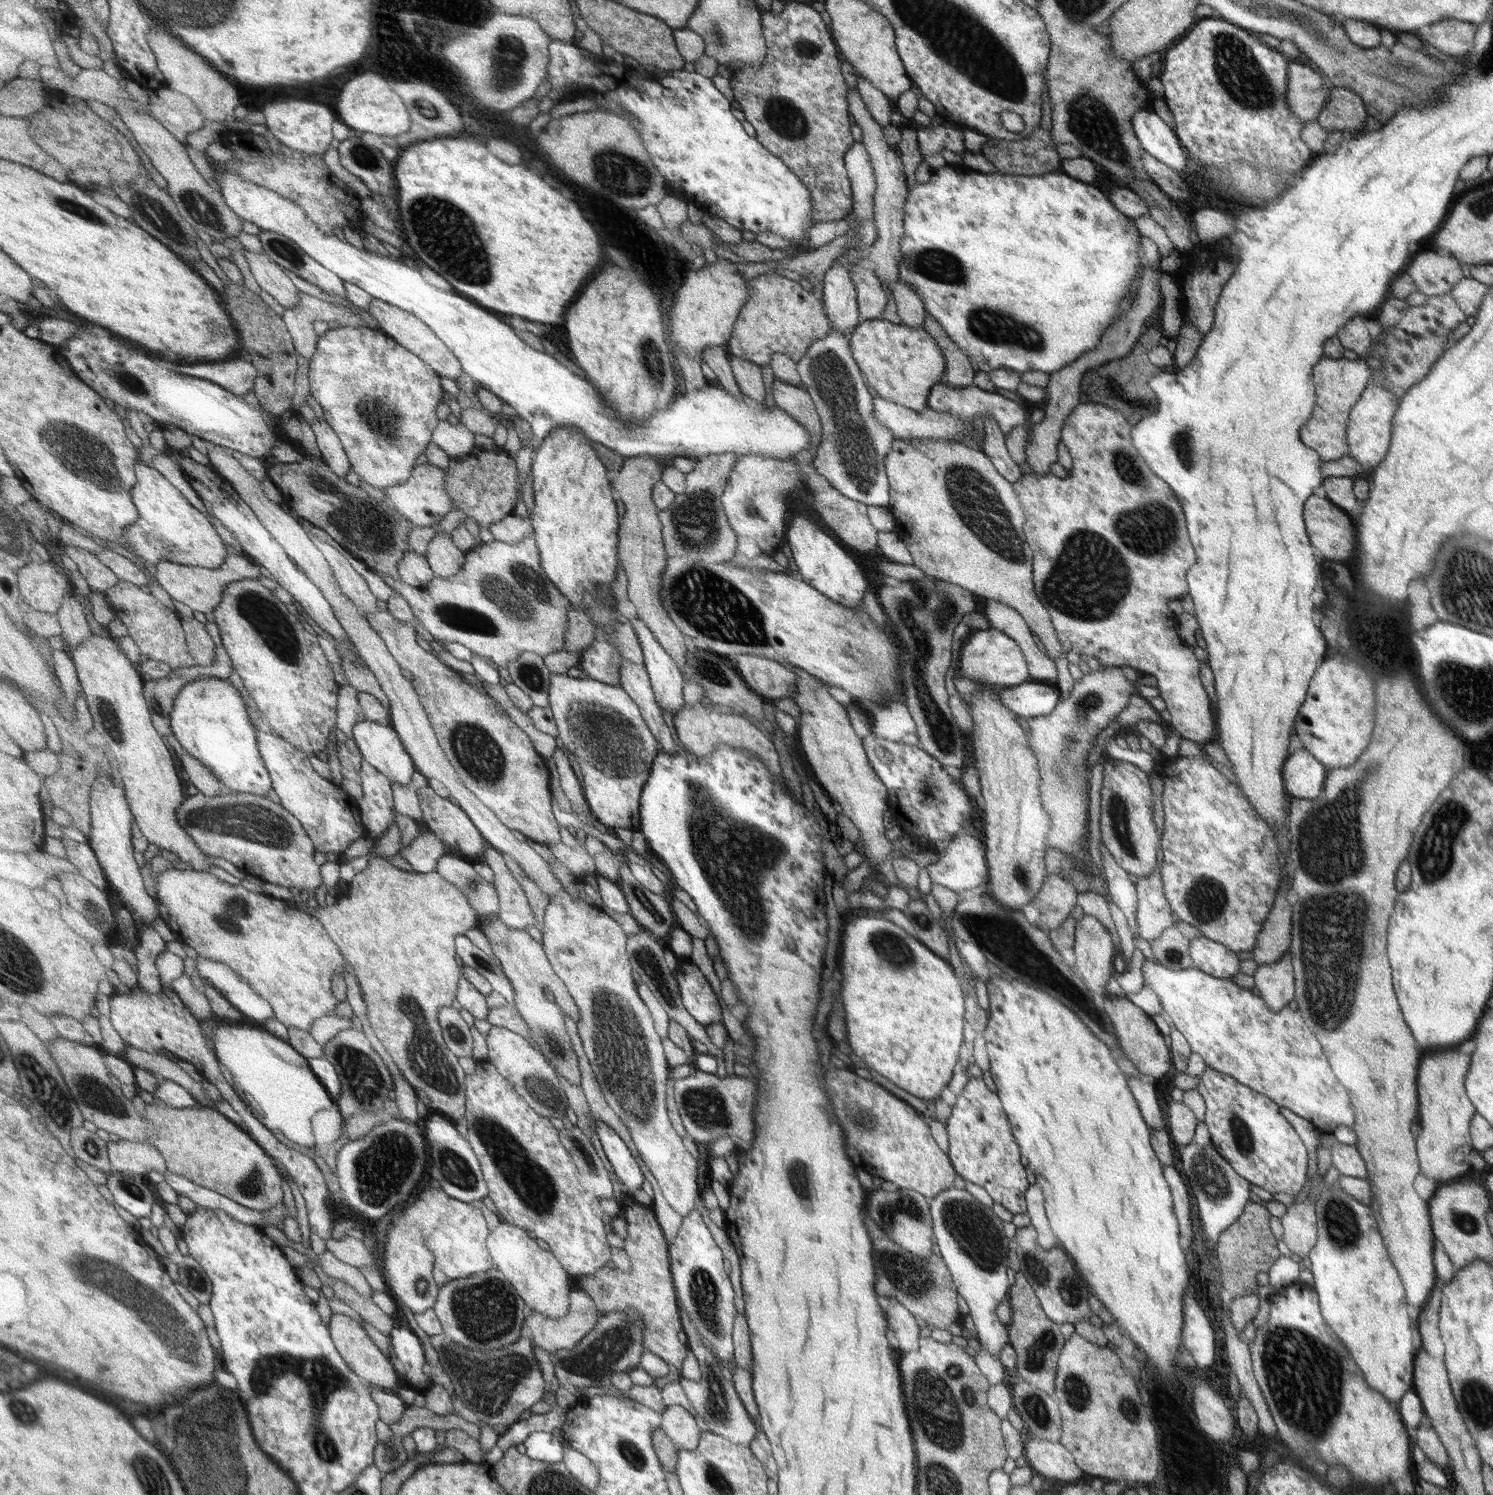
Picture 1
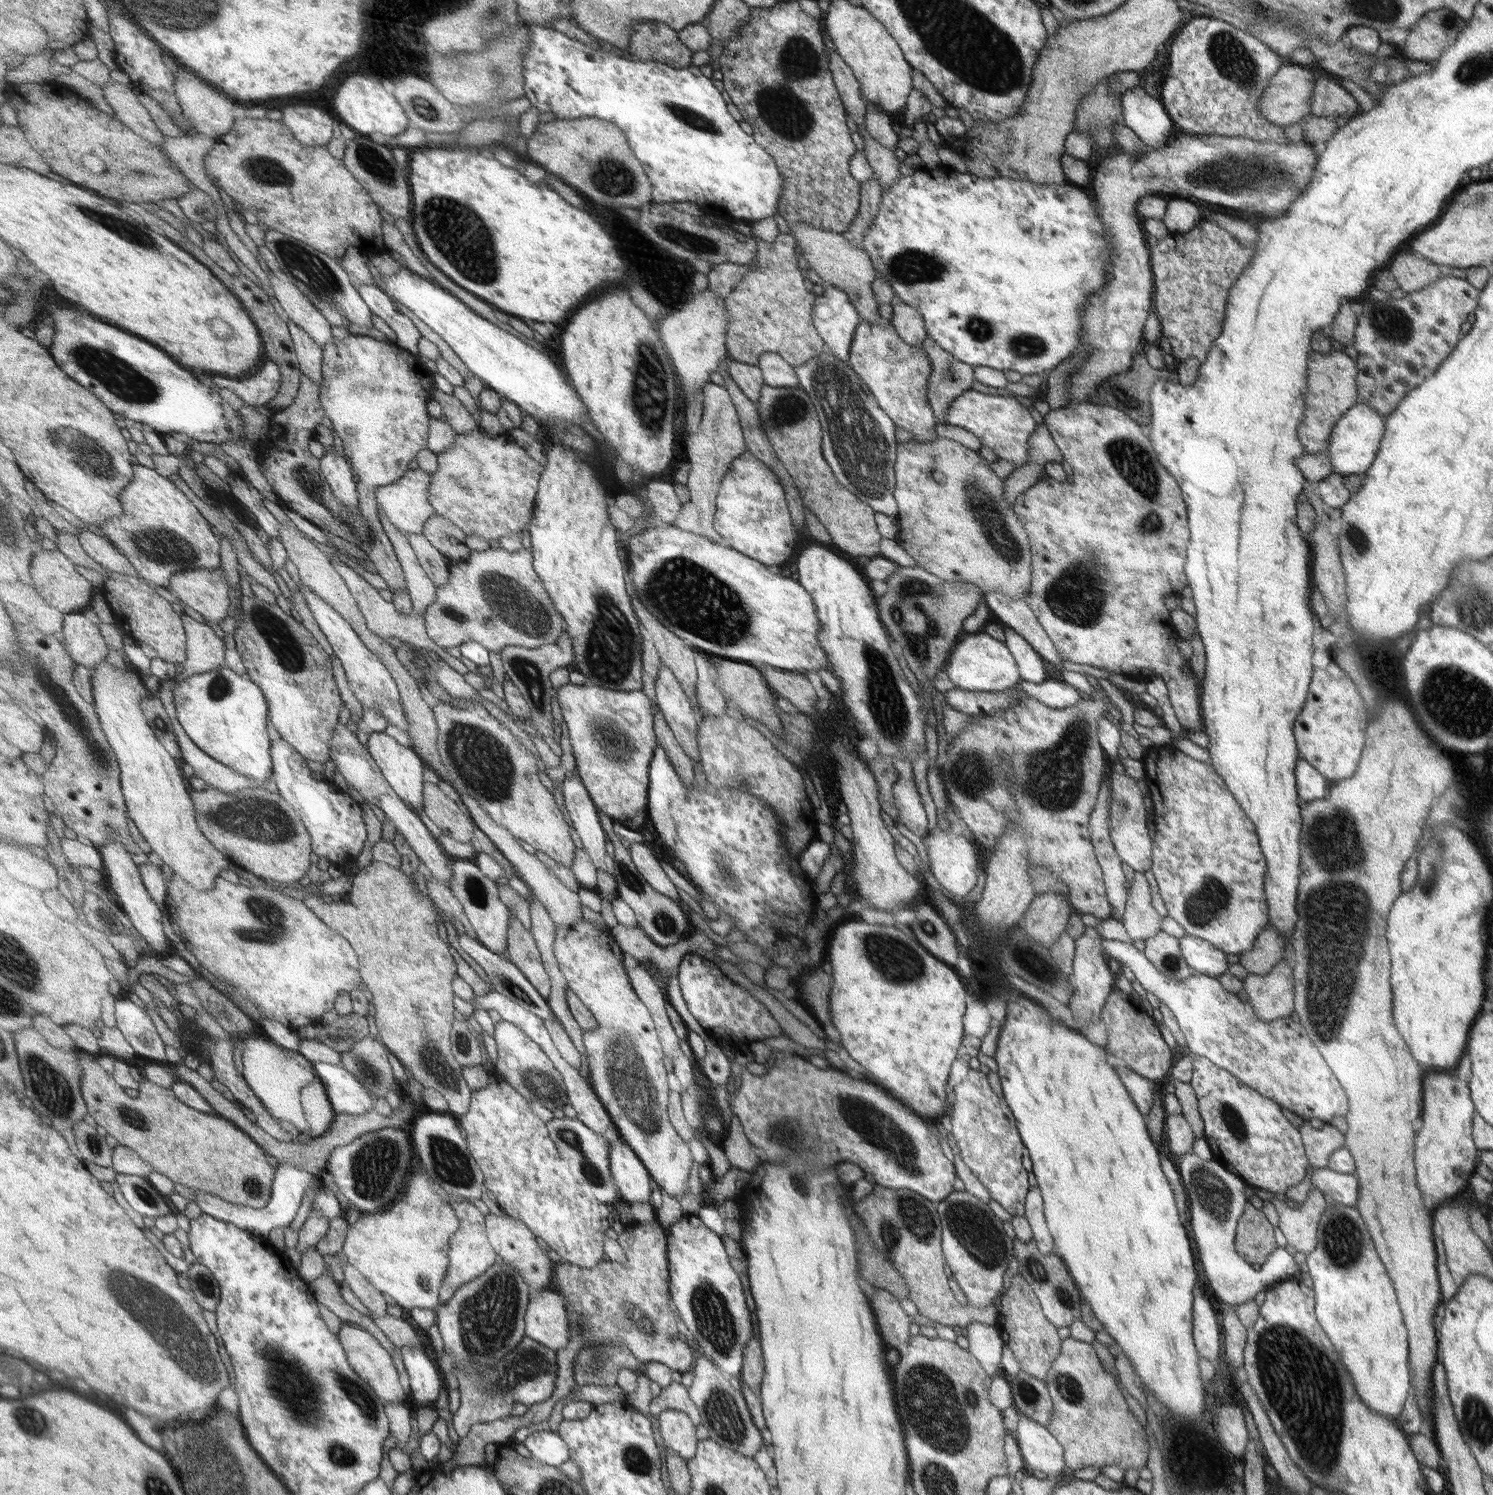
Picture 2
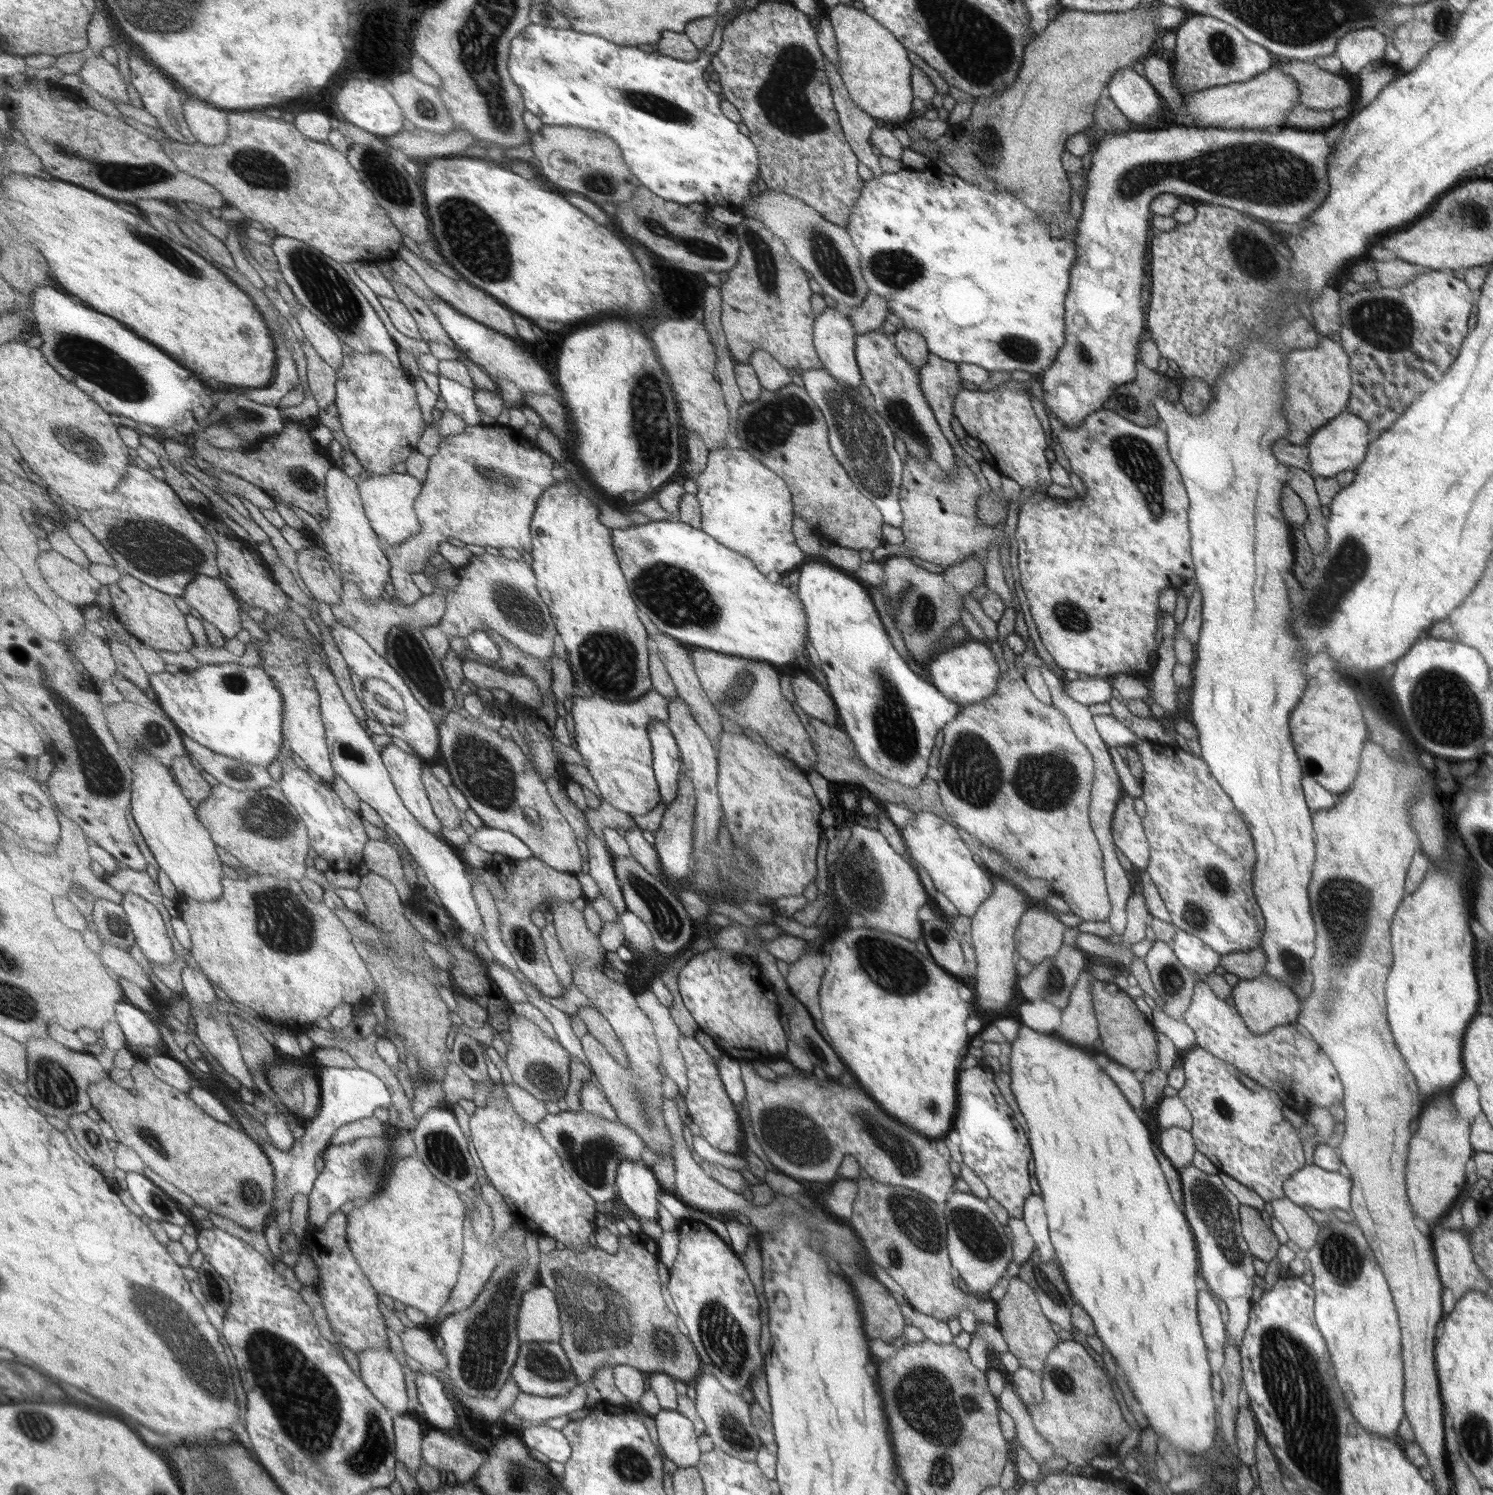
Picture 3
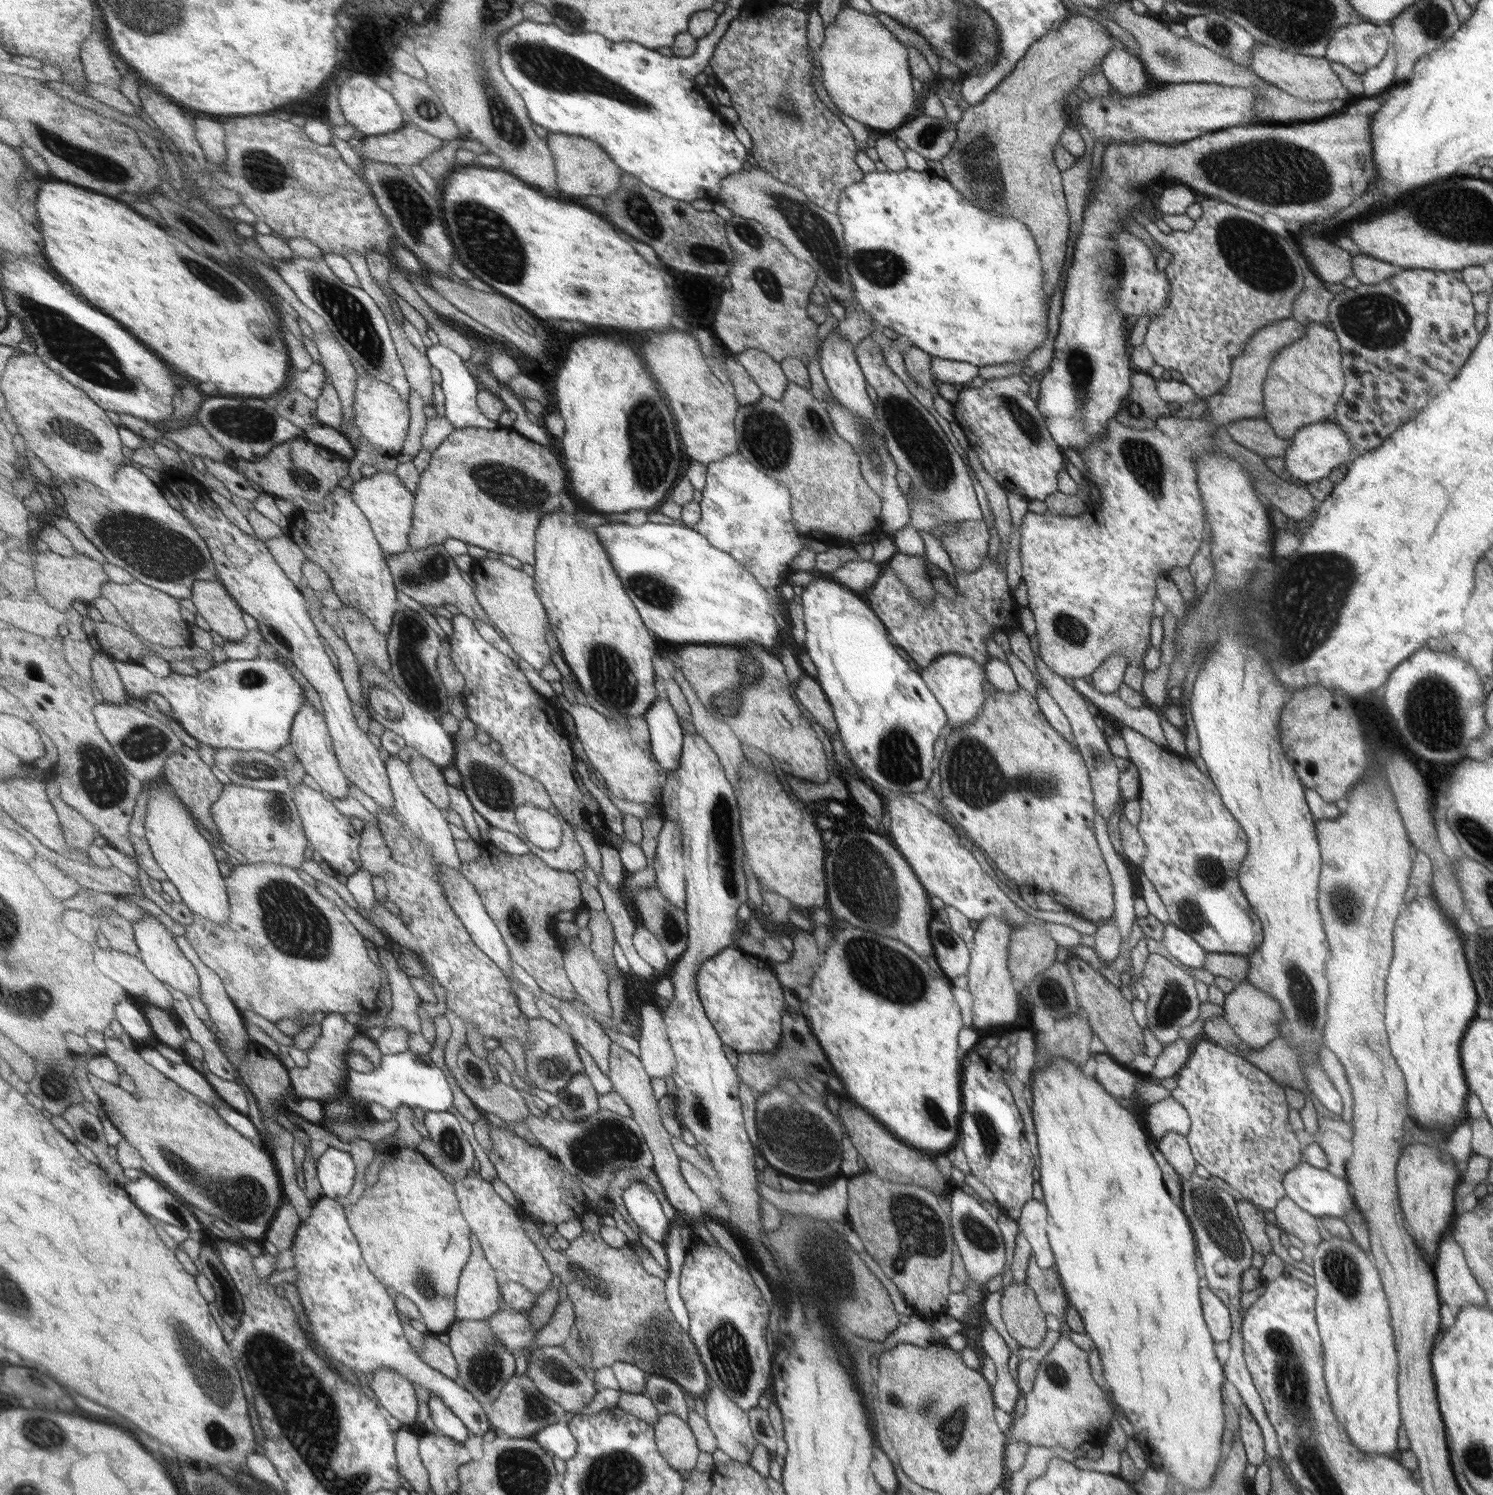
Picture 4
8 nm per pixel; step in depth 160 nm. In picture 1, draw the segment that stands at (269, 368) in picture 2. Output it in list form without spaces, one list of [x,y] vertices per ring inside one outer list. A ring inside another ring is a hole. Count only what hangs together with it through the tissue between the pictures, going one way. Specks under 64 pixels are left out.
[[[239,358],[200,364],[177,364],[174,369],[183,374],[213,381],[237,396],[255,391],[255,379],[258,377],[255,365]]]

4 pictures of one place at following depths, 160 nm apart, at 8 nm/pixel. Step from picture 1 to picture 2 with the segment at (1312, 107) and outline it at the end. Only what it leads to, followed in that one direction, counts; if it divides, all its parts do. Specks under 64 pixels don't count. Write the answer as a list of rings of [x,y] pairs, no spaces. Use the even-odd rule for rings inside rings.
[[[1287,61],[1287,64],[1281,65],[1279,71],[1269,79],[1269,85],[1256,107],[1261,116],[1275,126],[1301,124],[1301,121],[1311,113],[1313,85],[1315,85],[1315,77],[1309,70]]]

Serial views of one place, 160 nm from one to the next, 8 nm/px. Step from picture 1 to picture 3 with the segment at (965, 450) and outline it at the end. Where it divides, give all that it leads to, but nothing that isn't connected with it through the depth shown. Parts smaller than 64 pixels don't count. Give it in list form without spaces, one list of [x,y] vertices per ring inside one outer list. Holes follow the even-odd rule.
[[[908,452],[904,460],[899,490],[903,523],[898,528],[905,540],[901,546],[882,545],[874,549],[871,551],[871,562],[885,556],[906,557],[909,554],[941,569],[961,563],[961,560],[969,557],[975,557],[977,563],[983,566],[991,541],[995,541],[995,545],[1001,549],[1001,533],[997,527],[988,527],[978,521],[977,500],[981,490],[975,475],[961,464],[940,481],[930,476],[926,468]]]

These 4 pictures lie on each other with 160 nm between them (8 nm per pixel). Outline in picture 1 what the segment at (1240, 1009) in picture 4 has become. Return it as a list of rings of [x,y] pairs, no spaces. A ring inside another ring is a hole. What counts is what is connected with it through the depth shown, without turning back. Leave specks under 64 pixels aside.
[[[1287,952],[1275,962],[1260,964],[1252,974],[1259,997],[1274,1012],[1281,1010],[1295,997],[1295,973]]]

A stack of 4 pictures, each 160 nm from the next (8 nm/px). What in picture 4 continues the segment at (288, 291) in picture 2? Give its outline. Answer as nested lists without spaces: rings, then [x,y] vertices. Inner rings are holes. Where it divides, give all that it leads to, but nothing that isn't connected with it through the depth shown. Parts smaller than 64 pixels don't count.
[[[314,333],[314,340],[320,352],[319,362],[329,373],[333,386],[338,390],[344,406],[345,417],[349,417],[351,426],[356,426],[354,402],[356,401],[356,384],[358,373],[351,364],[350,355],[336,338],[324,333]]]

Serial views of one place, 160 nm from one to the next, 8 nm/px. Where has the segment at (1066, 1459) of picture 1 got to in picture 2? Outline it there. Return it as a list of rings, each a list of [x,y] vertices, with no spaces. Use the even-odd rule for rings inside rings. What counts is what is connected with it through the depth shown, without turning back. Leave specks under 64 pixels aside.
[[[1018,1412],[1017,1428],[1013,1432],[1023,1462],[1030,1470],[1039,1470],[1046,1476],[1062,1473],[1064,1463],[1062,1446],[1043,1426]]]

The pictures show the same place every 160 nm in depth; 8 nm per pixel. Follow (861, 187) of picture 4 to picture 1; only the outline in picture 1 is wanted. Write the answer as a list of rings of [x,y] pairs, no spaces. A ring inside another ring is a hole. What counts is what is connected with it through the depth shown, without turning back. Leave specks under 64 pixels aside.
[[[945,164],[933,170],[931,178],[925,184],[916,183],[913,188],[908,189],[903,211],[904,233],[900,242],[902,259],[898,264],[899,279],[913,289],[924,305],[926,314],[936,318],[945,329],[947,337],[958,344],[963,354],[974,359],[981,372],[1008,368],[1018,373],[1051,373],[1071,364],[1084,352],[1097,348],[1101,335],[1113,324],[1113,318],[1120,310],[1120,303],[1126,298],[1140,266],[1143,265],[1140,248],[1142,236],[1134,220],[1126,217],[1097,188],[1059,171],[1043,173],[1041,176],[1003,175],[999,172],[985,174],[966,170],[962,166]]]

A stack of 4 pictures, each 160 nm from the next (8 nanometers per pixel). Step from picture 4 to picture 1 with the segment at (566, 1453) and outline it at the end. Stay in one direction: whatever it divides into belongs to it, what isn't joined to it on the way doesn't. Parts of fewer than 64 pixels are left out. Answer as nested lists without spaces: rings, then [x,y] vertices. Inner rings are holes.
[[[534,1432],[524,1442],[526,1455],[533,1460],[558,1463],[564,1460],[567,1444],[548,1432]]]

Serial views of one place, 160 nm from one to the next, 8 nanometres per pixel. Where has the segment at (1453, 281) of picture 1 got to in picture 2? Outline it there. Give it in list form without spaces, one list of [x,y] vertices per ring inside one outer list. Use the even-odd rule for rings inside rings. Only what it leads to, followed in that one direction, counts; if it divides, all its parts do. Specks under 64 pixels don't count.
[[[1409,251],[1394,256],[1387,270],[1405,293],[1417,292],[1442,277],[1438,264]]]

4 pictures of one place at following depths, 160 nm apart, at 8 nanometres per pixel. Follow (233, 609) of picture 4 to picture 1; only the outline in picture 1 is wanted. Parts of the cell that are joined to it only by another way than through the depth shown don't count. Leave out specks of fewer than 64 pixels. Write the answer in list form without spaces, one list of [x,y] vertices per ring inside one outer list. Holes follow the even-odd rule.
[[[228,555],[223,567],[212,570],[203,567],[184,566],[169,560],[161,560],[156,566],[156,579],[172,598],[183,605],[190,607],[192,611],[203,614],[214,613],[215,608],[221,604],[225,588],[237,580],[258,579],[263,576],[259,565],[247,557]]]

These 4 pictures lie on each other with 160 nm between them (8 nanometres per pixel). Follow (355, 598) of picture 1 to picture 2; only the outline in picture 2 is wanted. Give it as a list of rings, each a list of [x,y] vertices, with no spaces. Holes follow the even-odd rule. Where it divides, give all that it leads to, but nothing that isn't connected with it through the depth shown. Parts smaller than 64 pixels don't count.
[[[329,551],[330,559],[333,562],[335,569],[341,574],[342,578],[346,581],[348,588],[352,595],[356,598],[356,602],[361,610],[361,613],[364,615],[364,618],[367,620],[368,627],[379,636],[383,638],[391,638],[395,636],[400,639],[402,642],[410,642],[415,644],[421,649],[427,649],[430,652],[435,652],[441,660],[443,660],[450,668],[459,674],[465,675],[468,670],[466,666],[460,661],[459,658],[455,658],[447,654],[443,648],[441,648],[430,636],[427,630],[427,623],[425,623],[425,616],[417,615],[413,612],[409,617],[397,613],[395,609],[394,602],[387,602],[385,598],[381,597],[379,590],[373,588],[365,578],[361,578],[353,568],[349,568],[347,564],[343,564],[339,558],[336,558],[335,553]]]

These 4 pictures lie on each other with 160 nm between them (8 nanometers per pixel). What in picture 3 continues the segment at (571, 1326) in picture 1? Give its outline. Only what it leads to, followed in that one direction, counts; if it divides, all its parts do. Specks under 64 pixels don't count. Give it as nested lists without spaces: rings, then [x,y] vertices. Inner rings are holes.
[[[541,1283],[524,1294],[518,1317],[521,1342],[561,1342],[562,1327],[560,1305],[556,1294]]]

